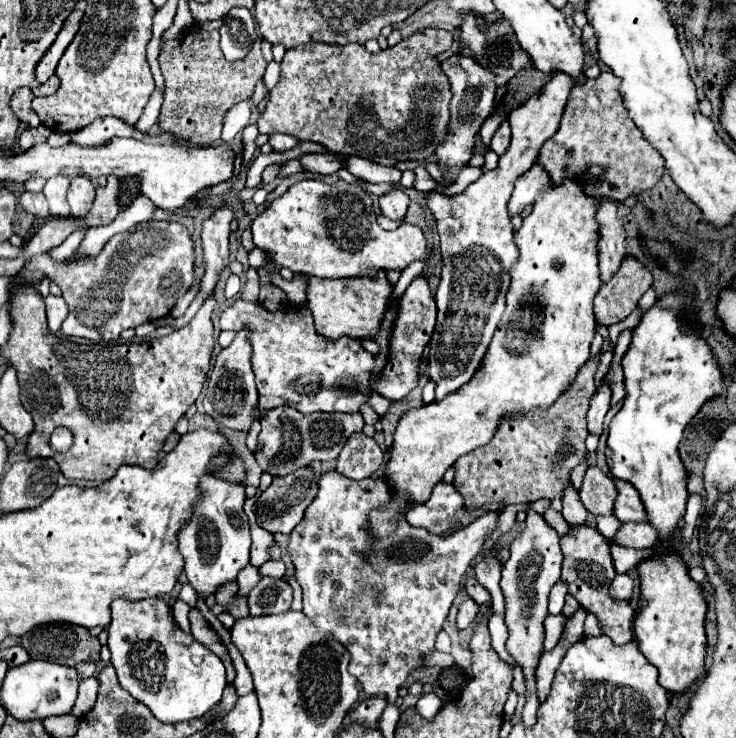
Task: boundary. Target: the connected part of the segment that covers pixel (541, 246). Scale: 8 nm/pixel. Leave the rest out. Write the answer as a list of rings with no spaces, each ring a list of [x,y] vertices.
[[[567,181],[549,191],[549,195],[541,195],[541,199],[537,199],[533,205],[533,211],[523,219],[521,229],[515,233],[519,259],[511,269],[507,307],[483,357],[481,373],[475,373],[473,379],[465,383],[465,387],[451,393],[443,401],[433,401],[419,409],[409,409],[399,419],[395,439],[389,449],[389,461],[385,463],[381,475],[391,491],[391,499],[369,513],[369,531],[373,535],[389,537],[397,527],[401,515],[405,515],[409,507],[425,503],[433,487],[461,455],[489,443],[491,435],[497,431],[499,421],[507,413],[525,413],[535,407],[549,407],[573,381],[577,369],[591,357],[589,347],[595,335],[593,299],[601,287],[595,211],[597,201],[587,197],[577,181]]]

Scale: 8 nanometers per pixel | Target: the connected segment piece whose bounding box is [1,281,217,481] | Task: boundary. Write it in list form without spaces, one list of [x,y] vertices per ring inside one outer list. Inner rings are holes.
[[[11,281],[7,309],[13,329],[7,345],[1,347],[1,351],[5,359],[17,369],[21,403],[35,421],[35,429],[27,439],[27,455],[53,457],[67,479],[85,481],[107,481],[117,473],[121,465],[155,469],[157,455],[163,449],[167,435],[175,429],[175,423],[187,413],[203,389],[213,353],[211,313],[215,303],[217,299],[211,295],[189,325],[139,345],[61,345],[57,335],[49,335],[45,303],[37,287],[21,281]],[[59,425],[71,429],[75,435],[71,449],[63,453],[57,453],[49,447],[49,437]]]

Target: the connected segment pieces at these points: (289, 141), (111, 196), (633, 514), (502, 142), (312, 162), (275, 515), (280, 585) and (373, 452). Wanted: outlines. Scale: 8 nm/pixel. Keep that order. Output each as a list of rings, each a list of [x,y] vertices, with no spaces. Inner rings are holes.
[[[277,133],[277,135],[271,135],[269,143],[273,145],[275,151],[285,151],[285,149],[295,147],[295,145],[299,143],[299,139],[295,139],[293,135],[279,135],[279,133]]]
[[[109,175],[107,177],[107,185],[103,189],[97,189],[97,197],[95,197],[93,209],[85,217],[85,225],[87,227],[109,225],[117,217],[117,213],[121,211],[117,201],[115,201],[115,189],[117,187],[119,187],[119,179]]]
[[[613,479],[615,487],[617,487],[617,499],[615,499],[615,507],[613,507],[613,515],[621,521],[621,523],[629,523],[629,521],[645,521],[645,511],[643,511],[643,503],[639,499],[639,493],[635,491],[635,487],[623,479]]]
[[[503,121],[501,127],[495,131],[493,139],[491,139],[491,149],[497,153],[497,155],[503,155],[509,147],[509,141],[511,141],[511,129],[509,129],[509,123]]]
[[[307,153],[299,161],[305,171],[313,171],[315,175],[333,175],[337,169],[341,169],[341,163],[329,153]]]
[[[303,465],[285,477],[273,477],[273,483],[261,493],[261,497],[255,503],[257,523],[269,533],[291,533],[295,525],[303,519],[303,513],[307,505],[315,499],[317,491],[319,491],[319,479],[309,465]]]
[[[263,577],[249,593],[249,609],[253,617],[285,613],[291,609],[291,601],[293,601],[293,589],[285,579]]]
[[[355,433],[347,439],[341,455],[337,457],[337,471],[349,479],[367,479],[371,477],[385,461],[383,451],[379,449],[373,437],[365,433]]]

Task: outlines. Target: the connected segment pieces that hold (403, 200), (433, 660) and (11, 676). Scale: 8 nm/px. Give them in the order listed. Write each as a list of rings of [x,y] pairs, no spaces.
[[[391,191],[383,197],[379,197],[379,207],[381,213],[393,221],[403,221],[407,207],[409,207],[409,197],[403,191]]]
[[[433,650],[433,653],[427,655],[423,659],[423,665],[425,666],[439,666],[442,669],[452,667],[455,663],[454,658],[451,654],[443,653],[441,651]]]
[[[27,661],[7,671],[1,689],[1,701],[9,715],[23,721],[45,719],[49,715],[65,715],[73,709],[79,681],[81,679],[73,667],[65,667],[49,661]]]

